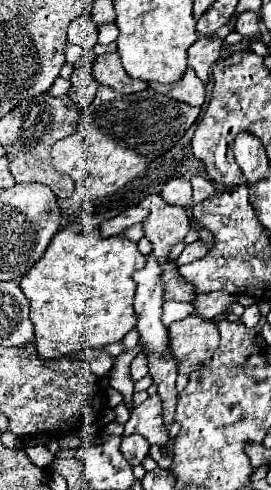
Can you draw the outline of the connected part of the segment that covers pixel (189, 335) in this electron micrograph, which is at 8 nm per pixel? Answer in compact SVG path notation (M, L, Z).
M187 316L169 326L171 350L179 358L179 374L189 374L211 362L213 350L219 344L219 330L215 320L201 316Z

